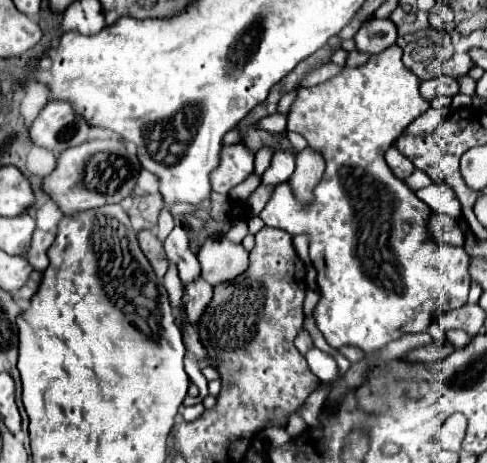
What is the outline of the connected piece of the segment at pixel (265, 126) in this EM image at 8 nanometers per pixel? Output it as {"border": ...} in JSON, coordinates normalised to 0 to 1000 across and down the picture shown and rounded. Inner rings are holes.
{"border":[[[565,244],[536,257],[526,272],[556,287],[579,287],[589,281],[589,246]]]}

